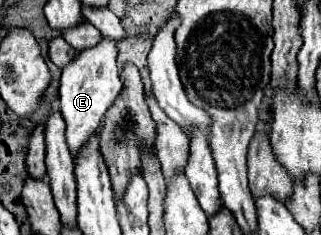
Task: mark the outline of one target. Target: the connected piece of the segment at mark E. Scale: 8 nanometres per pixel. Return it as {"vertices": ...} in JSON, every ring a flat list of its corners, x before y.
{"vertices":[[102,38,96,46,78,50,74,60,70,60,62,68,60,112,66,120,66,140,72,156,76,156,78,148,94,134,94,130,102,122,102,116,106,114,106,108,110,108,110,104,114,102,114,96,118,96,118,92,122,90,116,58,118,58,118,48,114,40]]}

